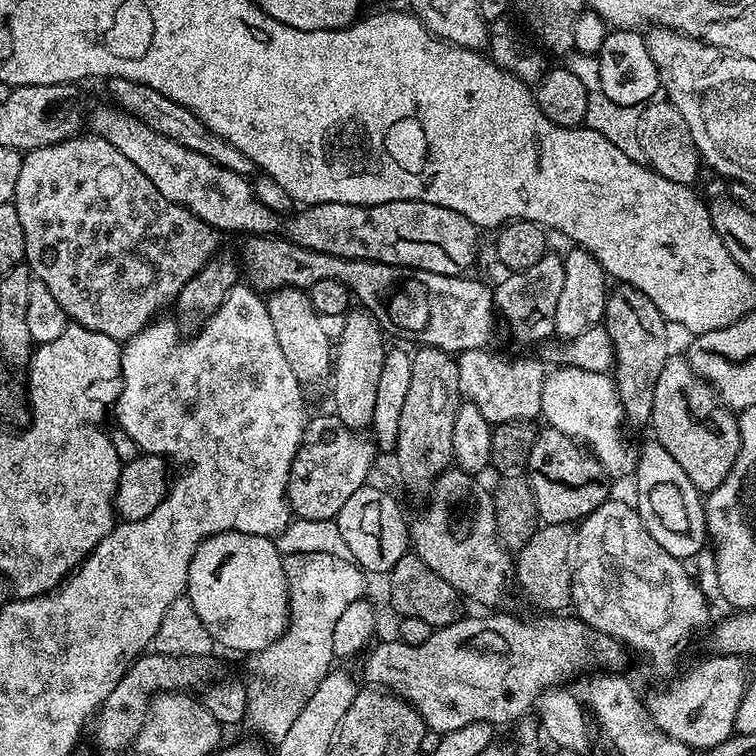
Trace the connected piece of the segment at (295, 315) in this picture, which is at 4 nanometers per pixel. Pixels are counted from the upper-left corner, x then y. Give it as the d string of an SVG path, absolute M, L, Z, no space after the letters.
M278 288L269 291L266 296L270 322L274 322L274 338L278 338L278 346L282 349L282 355L286 362L290 362L290 370L300 379L301 385L316 384L319 380L327 381L330 369L334 363L334 340L328 337L328 328L325 317L320 316L314 310L307 291L302 288Z

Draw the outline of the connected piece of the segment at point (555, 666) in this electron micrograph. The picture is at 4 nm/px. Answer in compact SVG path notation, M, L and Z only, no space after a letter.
M496 612L493 616L468 616L450 626L432 631L430 638L418 646L403 644L392 638L380 644L364 660L364 676L369 685L379 686L394 696L401 696L412 705L424 720L429 733L443 734L462 730L470 722L481 720L493 726L511 725L533 707L537 696L547 688L563 685L575 672L592 670L620 670L630 657L629 649L613 636L595 632L583 620L572 614L540 614L537 620L519 620Z

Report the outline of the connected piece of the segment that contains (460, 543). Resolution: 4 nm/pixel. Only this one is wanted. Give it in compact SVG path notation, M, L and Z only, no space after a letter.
M455 466L449 467L448 471L437 476L436 481L433 482L430 491L427 493L428 505L420 512L420 517L410 524L410 544L414 549L416 555L422 558L422 562L426 562L426 566L430 566L430 570L434 570L434 574L439 574L440 577L446 578L446 582L450 582L450 586L454 586L454 590L460 592L461 597L472 600L477 600L480 604L496 604L504 596L504 587L510 584L510 577L514 572L514 560L510 555L509 549L505 548L500 543L500 537L496 534L496 511L494 510L494 502L492 501L492 492L489 489L484 489L479 484L477 477L471 472L464 472L461 468Z

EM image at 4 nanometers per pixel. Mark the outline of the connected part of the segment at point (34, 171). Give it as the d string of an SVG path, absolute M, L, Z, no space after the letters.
M79 134L56 145L42 146L40 149L29 151L22 159L22 170L18 170L18 186L14 203L18 210L18 218L22 222L22 234L26 238L24 259L33 277L45 284L50 294L54 294L58 306L66 310L71 323L86 326L86 330L98 330L98 334L106 334L110 338L123 342L141 332L145 326L163 313L160 311L167 304L169 307L175 301L182 286L186 286L186 282L190 282L190 278L194 278L194 274L198 274L206 266L208 259L216 255L221 247L222 236L190 210L162 198L162 194L158 194L158 186L154 186L154 182L150 182L150 178L146 178L146 174L142 174L142 170L138 170L138 166L130 162L130 158L126 158L126 154L110 146L110 142L95 134L87 135Z

